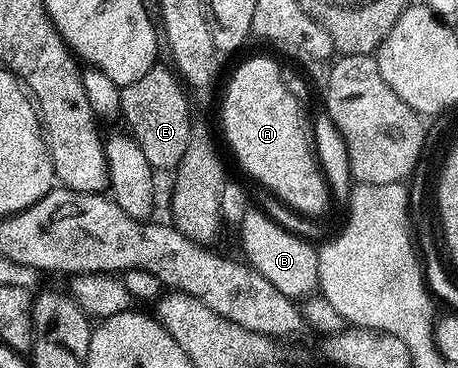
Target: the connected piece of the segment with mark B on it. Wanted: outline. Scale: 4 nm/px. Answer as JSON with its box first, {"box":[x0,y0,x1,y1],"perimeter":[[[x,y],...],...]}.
{"box":[243,209,319,301],"perimeter":[[[252,209],[243,215],[243,251],[246,262],[265,281],[269,281],[296,301],[306,300],[319,291],[319,253],[314,242],[287,231],[266,213]]]}

